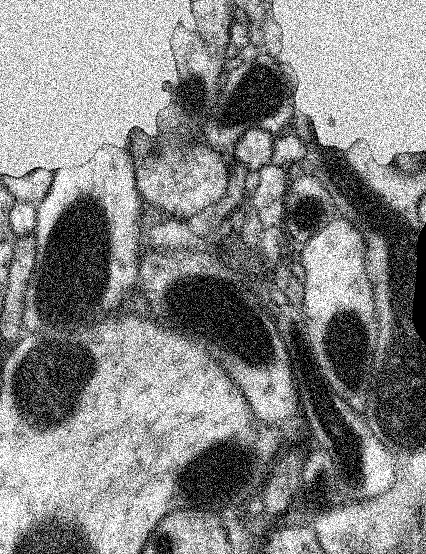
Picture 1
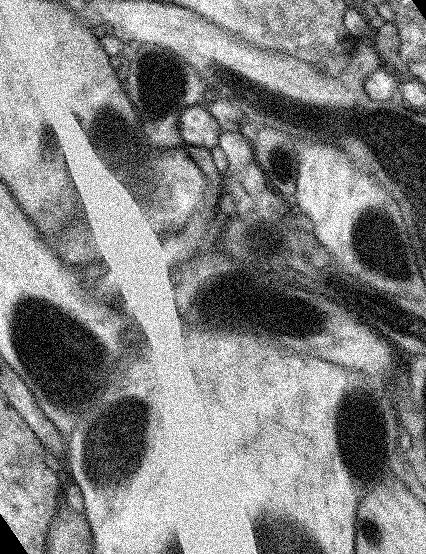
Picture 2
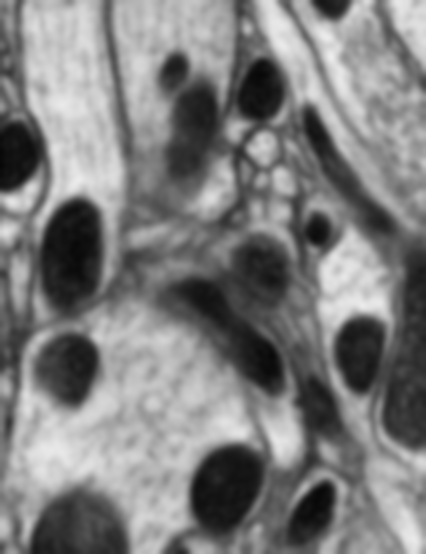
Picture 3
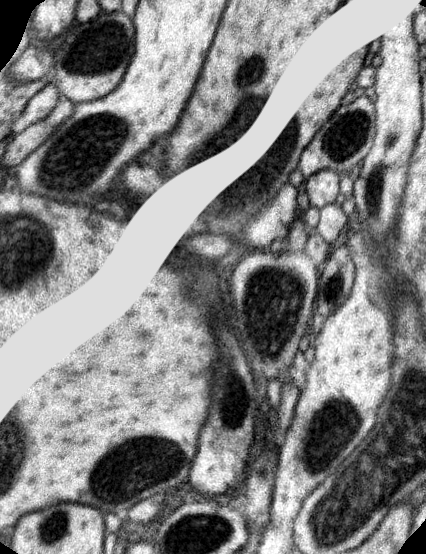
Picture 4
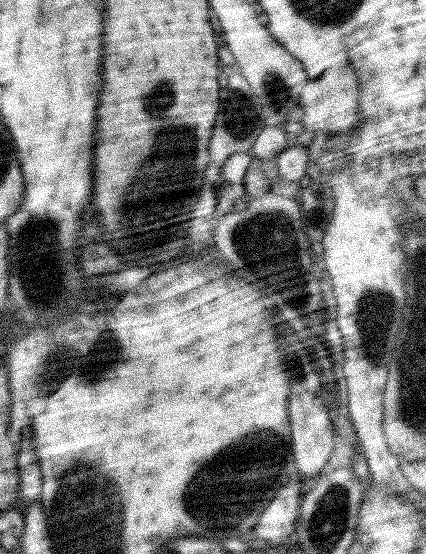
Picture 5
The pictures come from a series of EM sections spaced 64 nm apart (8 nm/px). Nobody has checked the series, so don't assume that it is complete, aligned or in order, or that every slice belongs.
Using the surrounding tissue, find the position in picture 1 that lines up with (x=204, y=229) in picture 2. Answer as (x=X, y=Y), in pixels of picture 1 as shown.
(x=205, y=231)

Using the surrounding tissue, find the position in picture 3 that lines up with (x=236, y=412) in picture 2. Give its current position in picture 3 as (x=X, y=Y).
(x=125, y=395)

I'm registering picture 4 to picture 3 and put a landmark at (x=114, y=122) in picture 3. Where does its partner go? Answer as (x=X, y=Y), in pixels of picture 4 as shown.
(x=192, y=79)

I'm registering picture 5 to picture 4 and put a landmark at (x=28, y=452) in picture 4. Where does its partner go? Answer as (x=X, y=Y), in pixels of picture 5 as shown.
(x=120, y=503)

